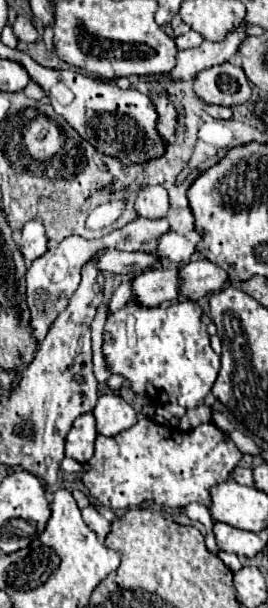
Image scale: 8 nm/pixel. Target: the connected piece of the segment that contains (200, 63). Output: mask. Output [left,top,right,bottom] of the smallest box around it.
[171,21,247,81]

